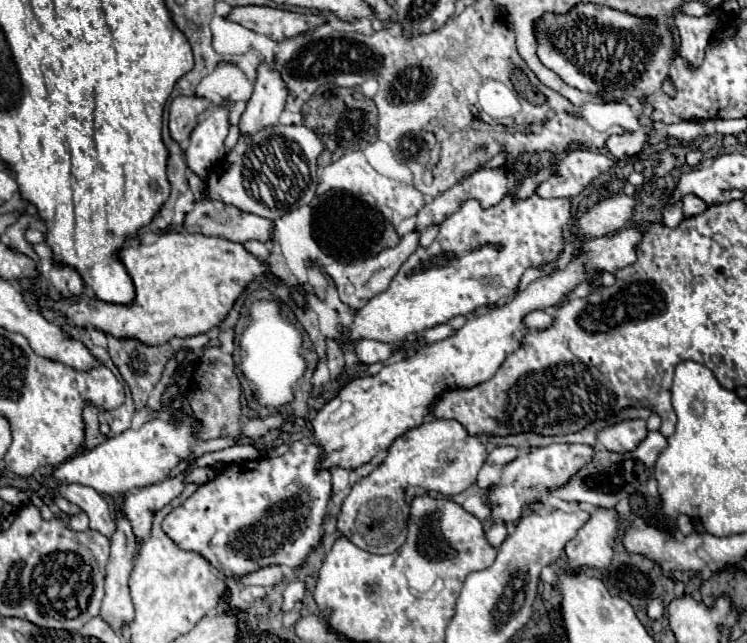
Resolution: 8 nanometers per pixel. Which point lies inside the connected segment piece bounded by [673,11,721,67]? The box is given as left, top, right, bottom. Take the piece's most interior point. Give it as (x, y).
(694, 31)

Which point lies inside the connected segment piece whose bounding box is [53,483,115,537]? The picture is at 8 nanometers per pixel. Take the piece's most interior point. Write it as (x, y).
(95, 505)

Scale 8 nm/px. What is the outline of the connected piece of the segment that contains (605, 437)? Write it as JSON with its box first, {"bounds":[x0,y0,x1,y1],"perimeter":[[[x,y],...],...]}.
{"bounds":[597,419,647,453],"perimeter":[[[629,419],[599,429],[597,443],[603,445],[607,451],[625,453],[633,451],[645,439],[645,435],[647,435],[645,419]]]}

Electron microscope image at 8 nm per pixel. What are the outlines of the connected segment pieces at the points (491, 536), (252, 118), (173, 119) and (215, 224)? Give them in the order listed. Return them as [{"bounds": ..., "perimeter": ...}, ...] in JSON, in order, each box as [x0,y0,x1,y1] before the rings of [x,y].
[{"bounds":[487,523,507,547],"perimeter":[[[493,523],[489,529],[487,529],[487,539],[493,547],[499,547],[507,537],[507,525],[505,523]]]},{"bounds":[239,63,287,135],"perimeter":[[[271,63],[259,65],[255,93],[247,101],[247,107],[239,119],[241,135],[255,135],[265,127],[279,125],[279,115],[285,107],[287,89],[279,73]]]},{"bounds":[169,95,211,143],"perimeter":[[[195,95],[175,97],[169,105],[169,133],[171,139],[183,143],[189,139],[193,127],[197,125],[197,117],[211,107],[209,99],[199,99]]]},{"bounds":[183,199,273,243],"perimeter":[[[213,199],[195,201],[195,207],[185,215],[183,225],[187,233],[215,235],[235,243],[245,243],[249,239],[267,243],[273,227],[273,223],[265,217],[243,213],[233,205]]]}]

